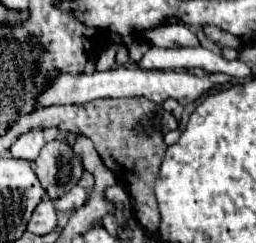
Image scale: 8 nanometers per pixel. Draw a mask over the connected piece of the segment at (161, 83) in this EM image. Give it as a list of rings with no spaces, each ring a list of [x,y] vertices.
[[[121,66],[111,68],[107,72],[93,72],[93,74],[57,74],[43,92],[39,92],[39,98],[35,100],[37,106],[55,106],[55,104],[85,104],[97,98],[137,98],[145,96],[157,104],[165,102],[167,98],[177,100],[179,104],[191,104],[199,100],[201,96],[209,94],[211,90],[231,82],[227,74],[207,74],[207,76],[195,76],[189,72],[173,72],[173,70],[143,70],[137,66]]]

